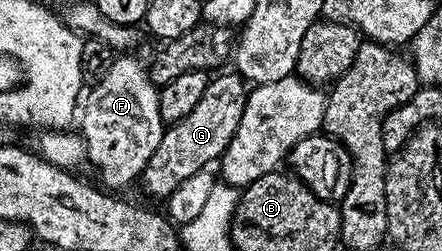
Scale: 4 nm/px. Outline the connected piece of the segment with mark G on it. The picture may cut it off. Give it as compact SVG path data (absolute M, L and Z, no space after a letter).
M227 71L219 74L224 76L216 80L215 77L208 79L201 102L197 102L185 118L170 125L164 131L161 142L157 142L157 150L153 150L153 158L149 158L141 177L143 188L149 195L168 198L187 178L214 165L229 146L237 130L237 122L241 122L249 88L242 76Z

